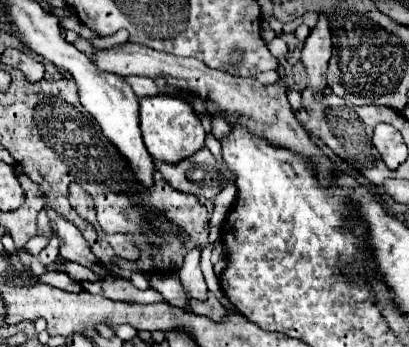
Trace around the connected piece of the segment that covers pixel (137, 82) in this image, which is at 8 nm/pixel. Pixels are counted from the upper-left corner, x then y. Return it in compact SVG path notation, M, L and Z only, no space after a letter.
M126 76L124 82L128 82L134 90L136 96L154 96L154 94L172 94L176 88L156 88L156 84L150 78L140 78L140 76Z

